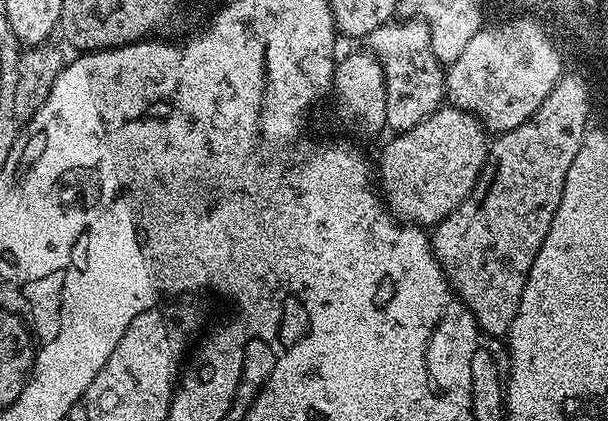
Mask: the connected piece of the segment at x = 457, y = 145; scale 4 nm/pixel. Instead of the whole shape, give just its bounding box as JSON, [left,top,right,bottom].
[378,104,490,228]

